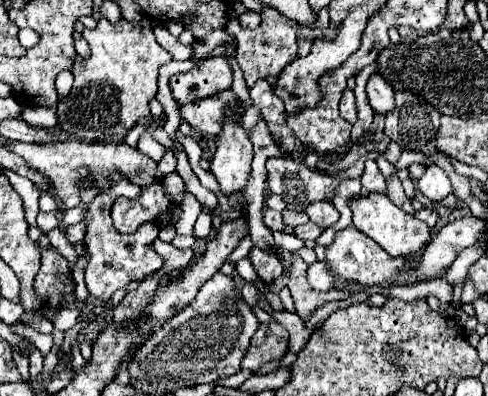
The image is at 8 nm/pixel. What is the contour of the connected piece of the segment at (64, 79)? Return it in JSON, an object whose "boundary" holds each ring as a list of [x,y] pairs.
{"boundary":[[[67,70],[67,72],[61,72],[61,74],[57,76],[57,82],[55,82],[55,86],[57,86],[59,100],[61,100],[61,98],[65,98],[65,96],[69,94],[71,86],[73,86],[73,74],[71,74],[69,70]]]}

